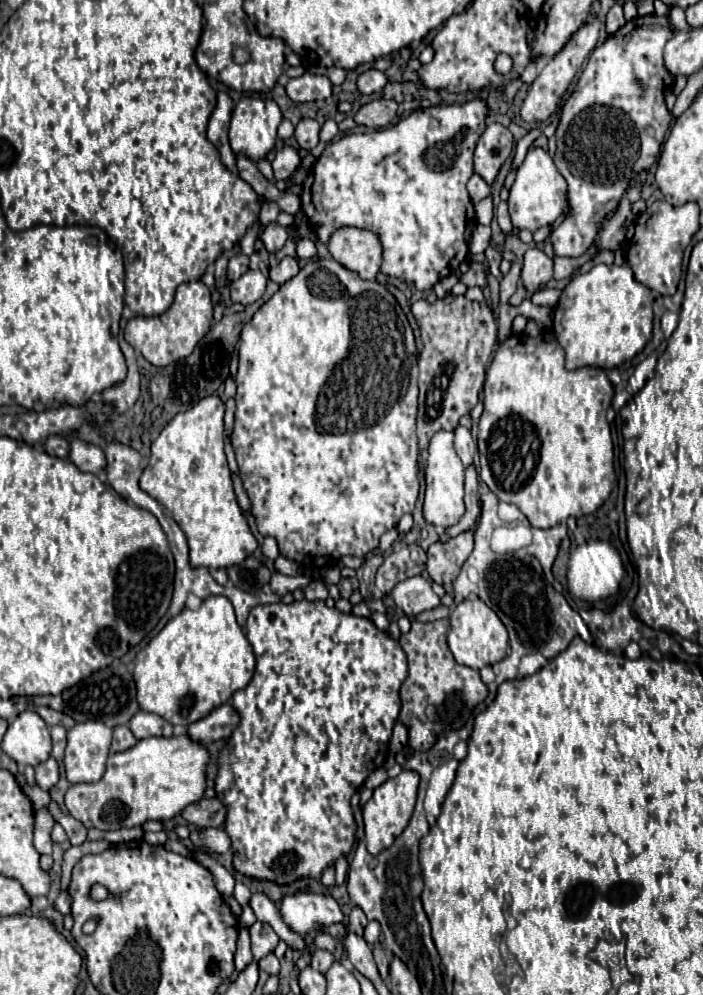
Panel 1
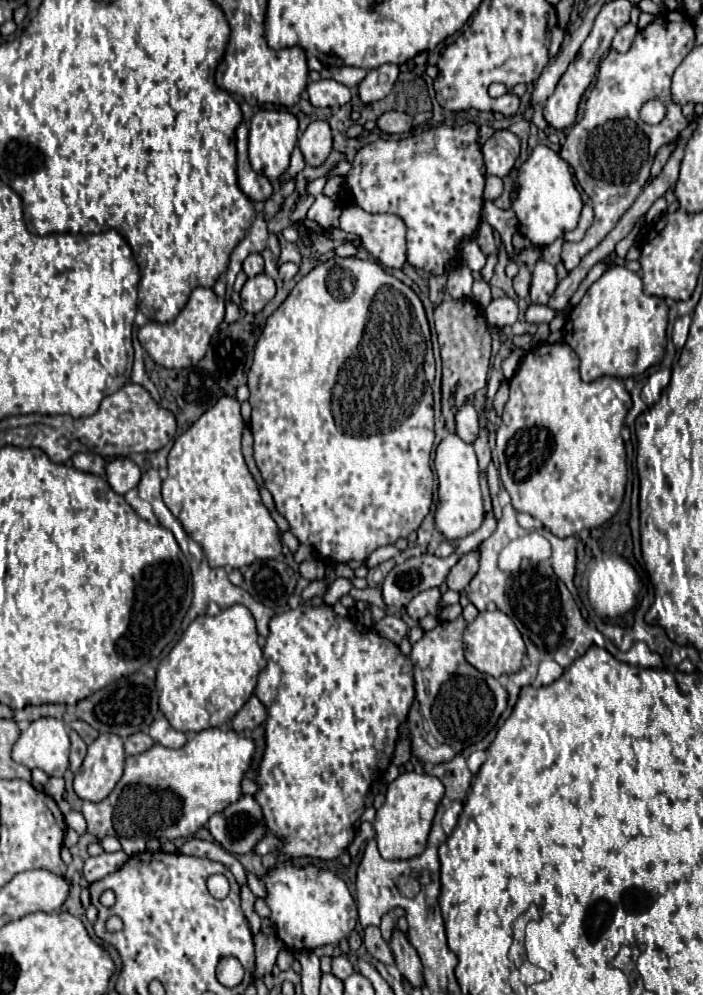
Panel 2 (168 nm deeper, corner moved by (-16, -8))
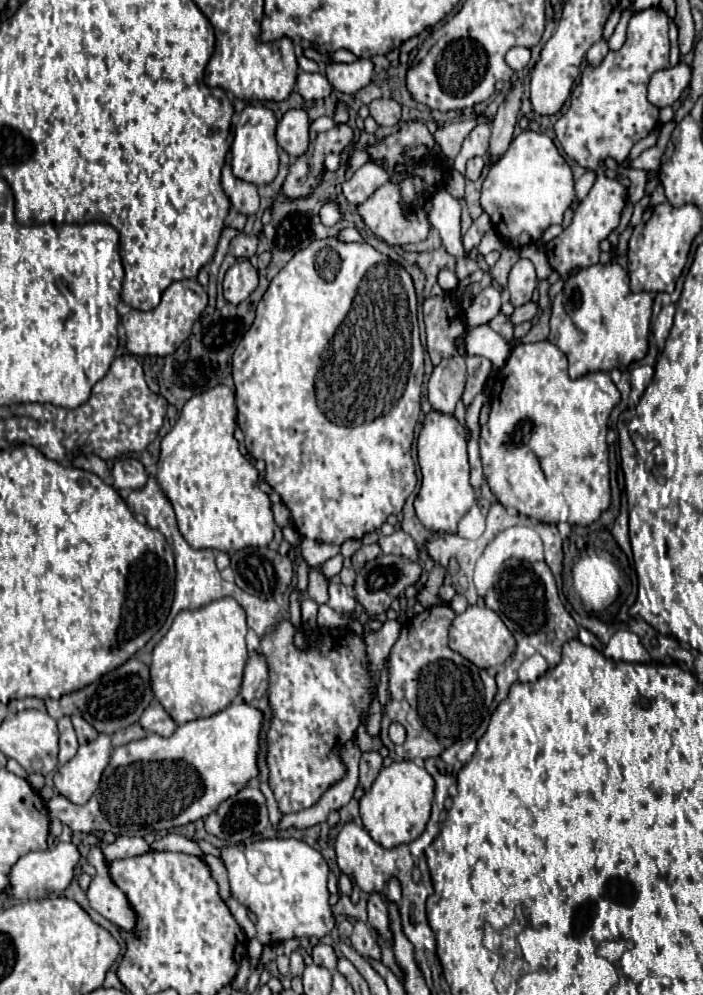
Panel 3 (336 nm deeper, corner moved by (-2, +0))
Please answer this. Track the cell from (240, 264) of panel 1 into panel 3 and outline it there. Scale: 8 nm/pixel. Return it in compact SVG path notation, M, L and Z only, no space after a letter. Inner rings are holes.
M242 232L230 242L230 254L236 260L248 260L256 254L256 244L258 244L258 238L254 234L244 234Z

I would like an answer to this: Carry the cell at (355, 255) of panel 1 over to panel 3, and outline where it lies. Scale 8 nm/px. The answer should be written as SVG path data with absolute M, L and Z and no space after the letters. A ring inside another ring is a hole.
M386 182L384 186L380 186L366 202L356 206L356 212L362 216L364 224L370 228L370 232L390 246L406 246L406 244L422 242L430 234L428 216L424 212L404 214L402 204L400 204L400 192L398 192L398 186L394 182Z

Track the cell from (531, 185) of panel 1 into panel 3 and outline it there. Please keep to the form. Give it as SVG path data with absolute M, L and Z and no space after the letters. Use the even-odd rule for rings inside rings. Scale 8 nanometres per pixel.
M524 130L492 164L482 184L480 202L508 246L534 244L548 226L562 224L566 208L574 202L572 170L548 136Z

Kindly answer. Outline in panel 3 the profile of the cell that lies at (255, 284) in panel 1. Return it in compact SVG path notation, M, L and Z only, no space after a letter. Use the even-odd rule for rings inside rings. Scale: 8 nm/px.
M242 260L228 268L224 278L224 298L230 304L244 302L258 286L258 270L248 262Z

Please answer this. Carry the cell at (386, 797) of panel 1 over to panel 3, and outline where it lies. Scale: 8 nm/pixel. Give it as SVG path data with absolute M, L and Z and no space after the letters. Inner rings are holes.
M410 760L392 762L376 776L368 794L360 800L360 818L370 838L382 848L394 848L416 840L430 818L430 804L434 796L432 776Z

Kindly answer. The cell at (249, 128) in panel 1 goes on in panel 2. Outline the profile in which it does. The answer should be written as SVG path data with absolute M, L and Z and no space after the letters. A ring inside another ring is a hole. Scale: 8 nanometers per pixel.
M282 110L256 112L250 124L250 142L248 142L248 156L250 156L252 170L264 174L270 182L278 180L290 164L290 154L296 146L296 140L298 140L298 120L294 114Z

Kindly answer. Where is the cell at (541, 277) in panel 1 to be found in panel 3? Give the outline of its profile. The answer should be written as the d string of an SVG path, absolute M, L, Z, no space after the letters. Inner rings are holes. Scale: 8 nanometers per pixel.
M518 260L510 272L510 278L508 278L510 302L514 306L522 306L522 304L530 302L534 288L536 288L534 264L530 260Z

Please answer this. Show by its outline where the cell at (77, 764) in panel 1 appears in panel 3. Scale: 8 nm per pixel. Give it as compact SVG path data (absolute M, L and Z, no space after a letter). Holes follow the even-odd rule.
M98 734L96 740L82 744L76 756L56 770L56 790L74 804L86 804L98 788L100 776L110 762L110 754L112 746L108 734Z

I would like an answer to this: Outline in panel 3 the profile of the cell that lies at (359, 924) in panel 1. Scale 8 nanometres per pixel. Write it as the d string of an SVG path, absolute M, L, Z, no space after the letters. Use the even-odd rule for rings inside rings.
M354 922L354 932L350 936L350 942L362 958L366 958L366 960L370 960L370 958L380 960L382 958L380 946L374 938L374 932L364 922Z

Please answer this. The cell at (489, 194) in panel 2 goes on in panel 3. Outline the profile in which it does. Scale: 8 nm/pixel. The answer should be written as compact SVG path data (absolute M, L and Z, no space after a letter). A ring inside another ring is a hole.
M472 158L466 166L466 178L478 180L482 176L482 168L484 168L484 158Z

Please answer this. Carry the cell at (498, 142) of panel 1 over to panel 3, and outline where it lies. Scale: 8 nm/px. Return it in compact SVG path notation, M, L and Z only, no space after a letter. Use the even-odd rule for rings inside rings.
M478 124L468 138L462 144L460 154L454 158L454 170L458 170L460 174L466 172L466 162L474 156L484 156L488 154L488 146L490 146L490 126L488 124Z

